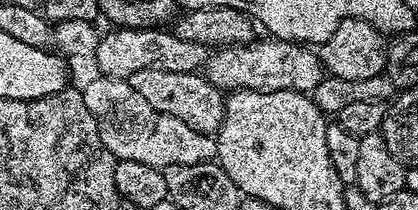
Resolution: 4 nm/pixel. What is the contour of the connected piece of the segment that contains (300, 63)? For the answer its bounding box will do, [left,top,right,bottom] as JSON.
[205,38,325,94]

